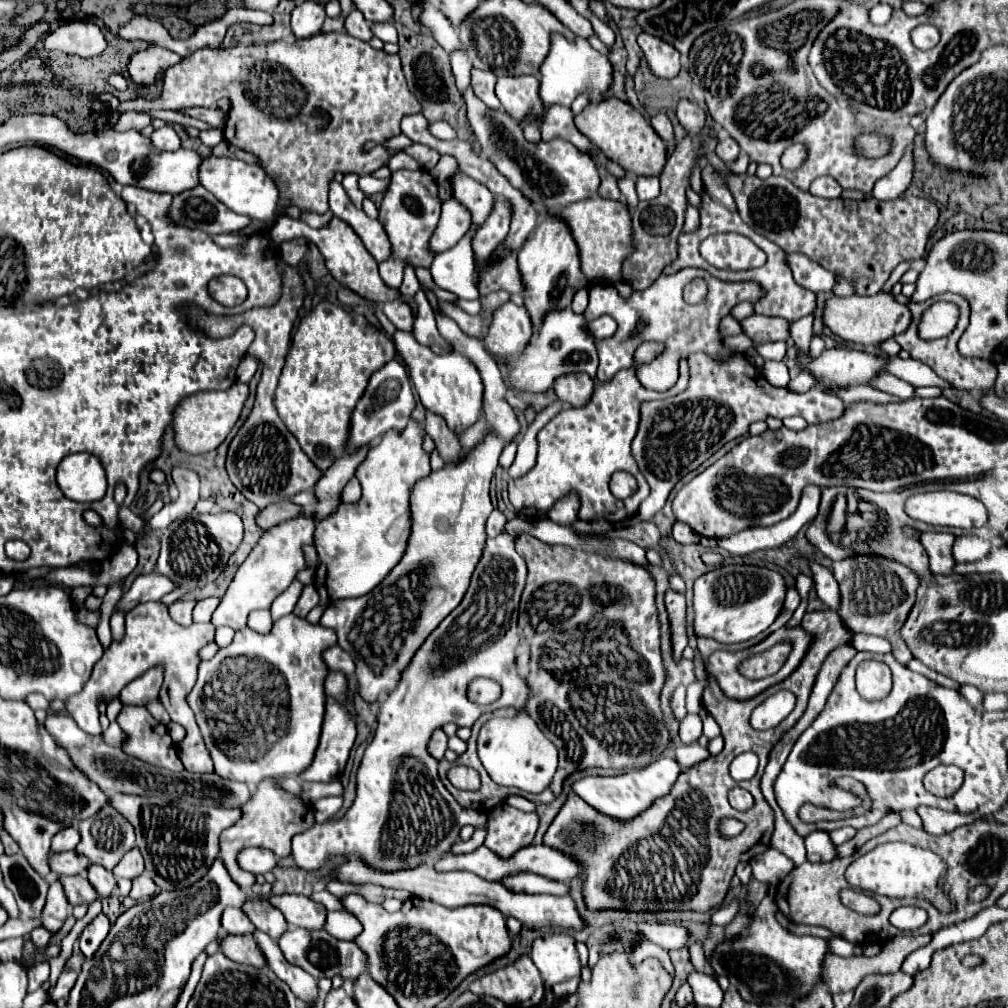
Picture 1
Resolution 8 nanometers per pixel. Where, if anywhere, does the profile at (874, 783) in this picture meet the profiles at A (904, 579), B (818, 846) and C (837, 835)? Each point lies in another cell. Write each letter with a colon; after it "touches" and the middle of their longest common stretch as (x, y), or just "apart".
A: touches (921, 673)
B: touches (817, 829)
C: touches (844, 826)

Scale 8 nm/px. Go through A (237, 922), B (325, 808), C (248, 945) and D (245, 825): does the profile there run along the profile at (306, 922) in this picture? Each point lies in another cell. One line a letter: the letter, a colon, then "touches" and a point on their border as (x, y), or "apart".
A: apart
B: apart
C: apart
D: apart

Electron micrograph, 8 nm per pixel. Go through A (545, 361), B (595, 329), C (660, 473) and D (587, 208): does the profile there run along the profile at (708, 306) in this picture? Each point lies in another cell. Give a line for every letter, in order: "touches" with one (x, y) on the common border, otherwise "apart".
A: touches (597, 359)
B: touches (610, 317)
C: touches (710, 356)
D: touches (602, 282)

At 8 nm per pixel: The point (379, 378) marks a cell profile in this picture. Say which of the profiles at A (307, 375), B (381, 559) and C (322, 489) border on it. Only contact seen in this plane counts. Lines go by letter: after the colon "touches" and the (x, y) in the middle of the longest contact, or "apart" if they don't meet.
A: touches (360, 399)
B: touches (391, 430)
C: touches (357, 449)

